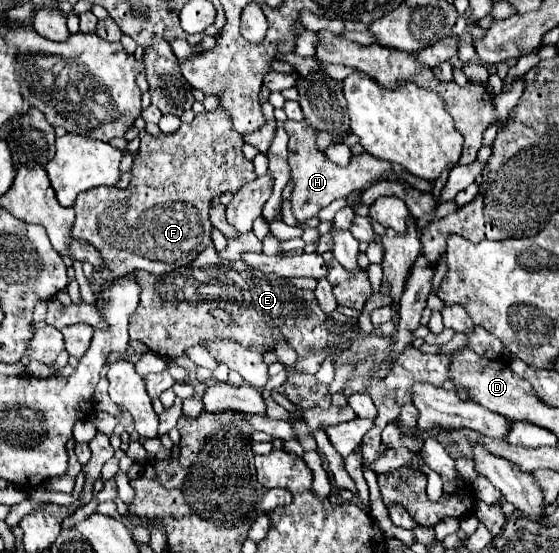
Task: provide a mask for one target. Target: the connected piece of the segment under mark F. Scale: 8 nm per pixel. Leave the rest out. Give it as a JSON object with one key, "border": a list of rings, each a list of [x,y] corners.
{"border":[[[217,108],[213,112],[203,112],[199,116],[195,116],[195,120],[191,124],[181,124],[181,128],[173,134],[163,134],[161,138],[153,138],[151,134],[143,136],[141,138],[141,146],[139,146],[139,154],[137,158],[133,160],[133,166],[131,166],[131,182],[125,190],[119,190],[115,186],[97,186],[97,188],[91,188],[87,192],[81,192],[77,196],[77,202],[75,202],[75,212],[77,212],[77,218],[75,218],[75,224],[73,224],[73,230],[71,230],[71,236],[81,240],[81,242],[91,242],[103,256],[103,262],[107,266],[105,274],[103,270],[93,270],[93,280],[97,284],[103,284],[103,280],[113,280],[113,278],[119,278],[119,276],[125,276],[133,270],[145,270],[145,272],[151,272],[151,274],[167,274],[171,270],[177,270],[177,268],[183,268],[183,266],[189,266],[199,252],[203,252],[205,246],[211,244],[211,222],[209,222],[209,204],[211,204],[211,198],[213,196],[221,196],[225,192],[237,192],[241,186],[245,186],[249,180],[255,180],[255,172],[253,172],[253,162],[245,160],[243,152],[243,142],[241,142],[241,134],[237,134],[233,130],[233,124],[229,122],[229,112],[225,112],[225,108]]]}

